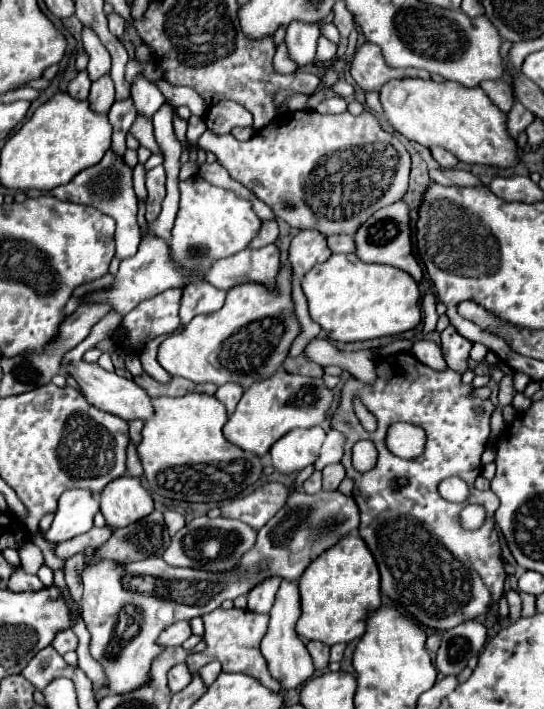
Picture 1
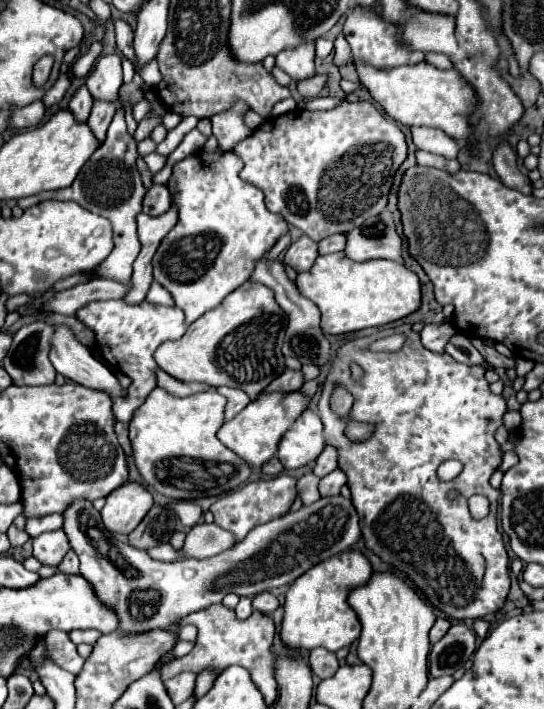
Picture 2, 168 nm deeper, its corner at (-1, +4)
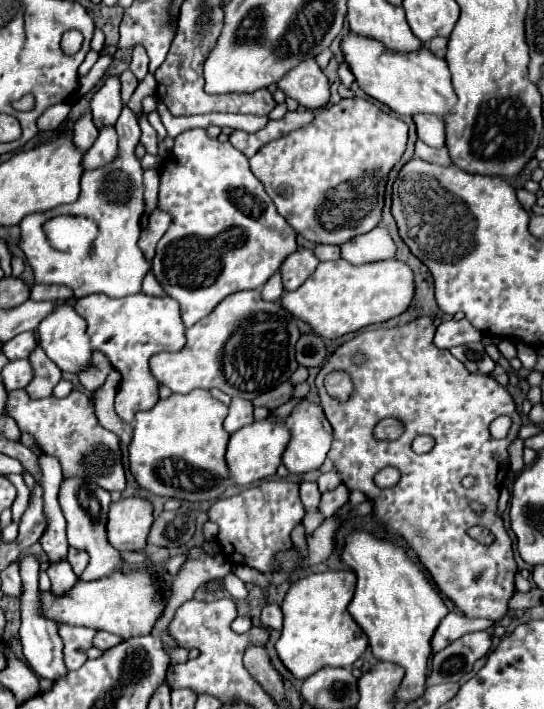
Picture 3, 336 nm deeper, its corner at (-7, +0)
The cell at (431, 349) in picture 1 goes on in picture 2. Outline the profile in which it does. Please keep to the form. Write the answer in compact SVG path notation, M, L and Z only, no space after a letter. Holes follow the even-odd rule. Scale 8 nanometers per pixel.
M442 322L442 324L426 324L422 330L422 344L432 350L432 352L444 352L446 342L458 334L456 326L452 322Z

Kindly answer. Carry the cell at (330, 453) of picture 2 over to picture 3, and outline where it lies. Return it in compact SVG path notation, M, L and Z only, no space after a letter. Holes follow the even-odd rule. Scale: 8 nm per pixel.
M330 470L330 472L324 472L320 478L318 478L318 486L320 486L320 492L326 492L326 490L332 490L340 484L340 474L336 470Z

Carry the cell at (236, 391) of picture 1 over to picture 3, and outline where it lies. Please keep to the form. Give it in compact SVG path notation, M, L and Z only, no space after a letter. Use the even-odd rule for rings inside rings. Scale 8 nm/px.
M232 398L230 414L228 414L228 418L224 420L226 430L232 434L232 432L240 430L242 426L250 424L250 422L254 420L252 410L254 410L254 406L252 406L252 402L250 402L250 400L244 400L244 398Z

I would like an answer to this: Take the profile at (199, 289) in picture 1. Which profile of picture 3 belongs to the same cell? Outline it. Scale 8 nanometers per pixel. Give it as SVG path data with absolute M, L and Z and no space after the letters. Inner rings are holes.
M192 128L176 136L172 154L160 166L158 208L168 210L172 224L156 246L152 272L164 292L180 302L186 328L206 318L226 296L238 290L262 288L284 258L296 252L296 230L278 214L264 184L250 172L248 158L230 142L208 138L202 128Z

